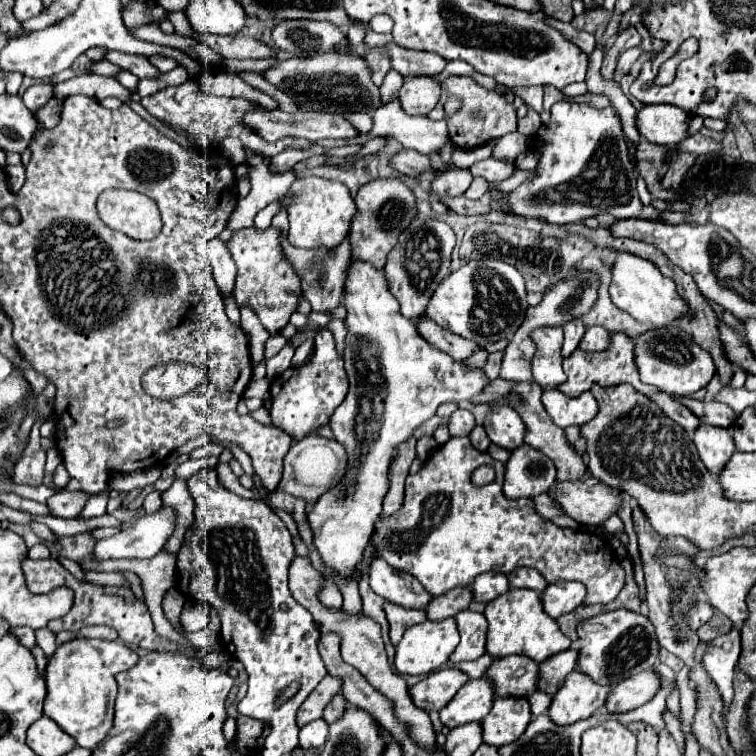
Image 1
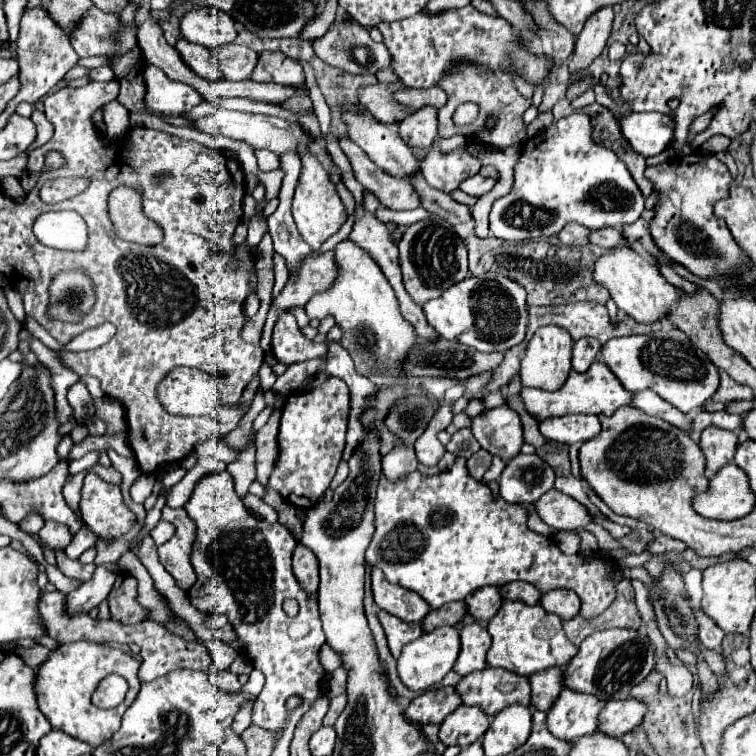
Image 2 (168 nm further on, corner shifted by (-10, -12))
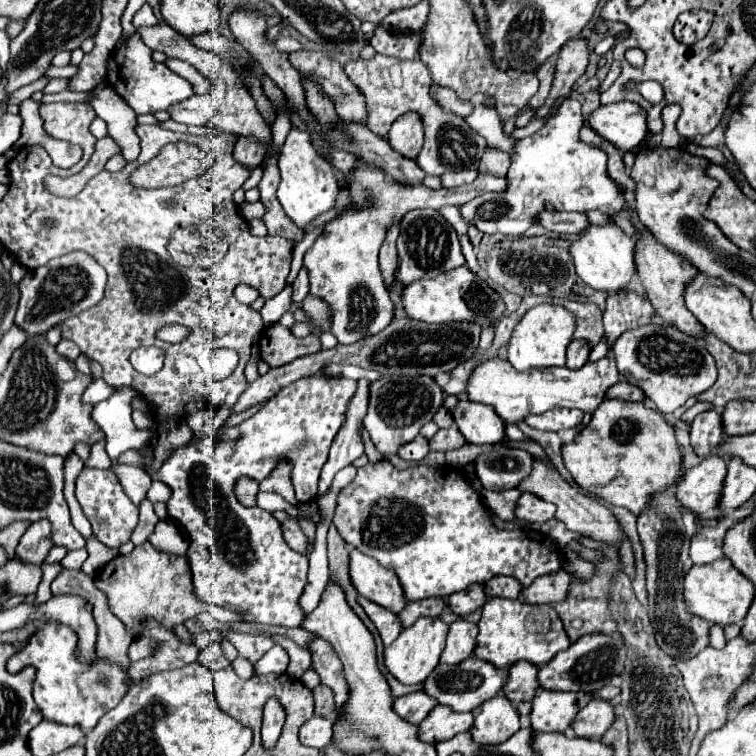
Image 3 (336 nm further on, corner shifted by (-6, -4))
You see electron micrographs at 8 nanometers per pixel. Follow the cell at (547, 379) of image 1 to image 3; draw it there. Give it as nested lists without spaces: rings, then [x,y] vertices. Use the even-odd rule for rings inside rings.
[[[540,304],[540,306],[530,308],[512,332],[512,338],[508,342],[508,362],[516,370],[564,366],[566,364],[566,346],[572,342],[574,328],[576,328],[574,316],[570,316],[570,310],[566,310],[562,306]]]

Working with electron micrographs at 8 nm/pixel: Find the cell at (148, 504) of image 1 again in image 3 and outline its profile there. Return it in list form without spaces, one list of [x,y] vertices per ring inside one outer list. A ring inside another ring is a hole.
[[[160,520],[156,524],[154,534],[150,536],[150,544],[160,552],[176,556],[186,556],[188,550],[188,540],[184,538],[180,526],[172,520]]]

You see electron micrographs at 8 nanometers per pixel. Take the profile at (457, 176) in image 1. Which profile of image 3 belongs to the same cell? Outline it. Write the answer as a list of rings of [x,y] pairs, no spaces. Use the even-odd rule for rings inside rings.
[[[376,54],[370,60],[356,58],[344,64],[346,76],[360,88],[366,98],[368,120],[366,126],[385,137],[393,122],[406,112],[418,112],[424,124],[424,148],[418,156],[418,166],[430,176],[442,176],[444,172],[460,172],[466,168],[478,168],[480,158],[486,150],[486,138],[476,134],[462,116],[444,110],[432,94],[432,78],[426,64],[418,60],[394,60],[390,56]]]

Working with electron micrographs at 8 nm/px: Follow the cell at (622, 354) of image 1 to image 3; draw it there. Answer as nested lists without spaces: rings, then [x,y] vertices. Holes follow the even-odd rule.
[[[500,356],[488,358],[470,372],[470,378],[466,382],[466,394],[470,402],[492,406],[494,412],[504,422],[520,422],[524,416],[530,414],[542,414],[552,408],[572,408],[568,404],[578,404],[584,412],[594,412],[600,402],[606,396],[606,390],[620,380],[620,372],[614,364],[614,358],[606,356],[598,362],[588,362],[580,370],[568,370],[568,368],[534,368],[526,372],[518,372],[512,368],[508,360],[502,360]]]

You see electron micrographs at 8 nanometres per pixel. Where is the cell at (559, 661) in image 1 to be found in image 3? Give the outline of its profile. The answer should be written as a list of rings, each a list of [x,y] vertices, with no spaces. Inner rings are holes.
[[[520,660],[518,664],[510,666],[508,682],[502,686],[502,694],[516,706],[520,702],[530,702],[538,688],[538,668]]]

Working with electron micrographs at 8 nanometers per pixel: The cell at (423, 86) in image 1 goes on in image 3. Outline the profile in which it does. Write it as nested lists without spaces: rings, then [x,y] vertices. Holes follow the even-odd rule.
[[[408,112],[400,116],[388,132],[388,142],[398,154],[416,160],[418,152],[422,150],[422,142],[424,142],[422,120],[418,118],[418,114]]]

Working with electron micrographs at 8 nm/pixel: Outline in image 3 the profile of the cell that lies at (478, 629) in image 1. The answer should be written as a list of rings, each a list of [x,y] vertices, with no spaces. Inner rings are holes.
[[[456,620],[450,624],[448,636],[446,636],[446,648],[440,656],[440,662],[444,664],[460,664],[462,660],[472,656],[472,650],[476,646],[478,626],[466,620]]]

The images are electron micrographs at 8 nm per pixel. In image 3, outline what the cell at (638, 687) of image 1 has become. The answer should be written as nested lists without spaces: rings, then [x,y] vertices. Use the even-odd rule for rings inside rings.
[[[592,698],[578,712],[578,718],[574,718],[574,724],[570,728],[578,738],[602,738],[604,732],[612,726],[612,722],[614,706],[610,706],[606,700]]]

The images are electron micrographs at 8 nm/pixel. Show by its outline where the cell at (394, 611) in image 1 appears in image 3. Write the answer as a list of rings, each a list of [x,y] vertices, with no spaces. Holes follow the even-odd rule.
[[[358,596],[358,604],[364,608],[364,612],[368,614],[368,618],[374,622],[376,630],[380,632],[380,638],[382,638],[384,646],[392,644],[398,638],[400,630],[402,630],[402,624],[400,624],[398,616],[394,612],[386,610],[386,608],[382,608],[382,606],[378,606],[378,604],[362,598],[362,596]]]

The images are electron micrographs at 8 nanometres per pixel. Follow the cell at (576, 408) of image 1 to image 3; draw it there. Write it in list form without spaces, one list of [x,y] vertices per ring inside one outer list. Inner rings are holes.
[[[554,408],[544,414],[528,414],[526,424],[536,428],[536,430],[548,430],[548,432],[558,432],[564,428],[574,428],[582,422],[584,412],[582,410],[568,410],[568,408]]]

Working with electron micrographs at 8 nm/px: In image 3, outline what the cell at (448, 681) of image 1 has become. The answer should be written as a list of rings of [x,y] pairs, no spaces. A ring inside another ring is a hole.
[[[422,690],[414,692],[414,694],[400,696],[392,704],[394,712],[414,726],[418,726],[434,706],[436,706],[436,702],[430,696],[426,696],[426,692],[422,692]]]

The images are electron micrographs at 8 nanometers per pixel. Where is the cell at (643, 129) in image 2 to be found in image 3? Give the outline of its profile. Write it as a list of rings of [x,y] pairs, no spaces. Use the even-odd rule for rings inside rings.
[[[614,102],[596,108],[588,116],[588,126],[622,152],[640,146],[648,132],[646,114],[634,102]]]

